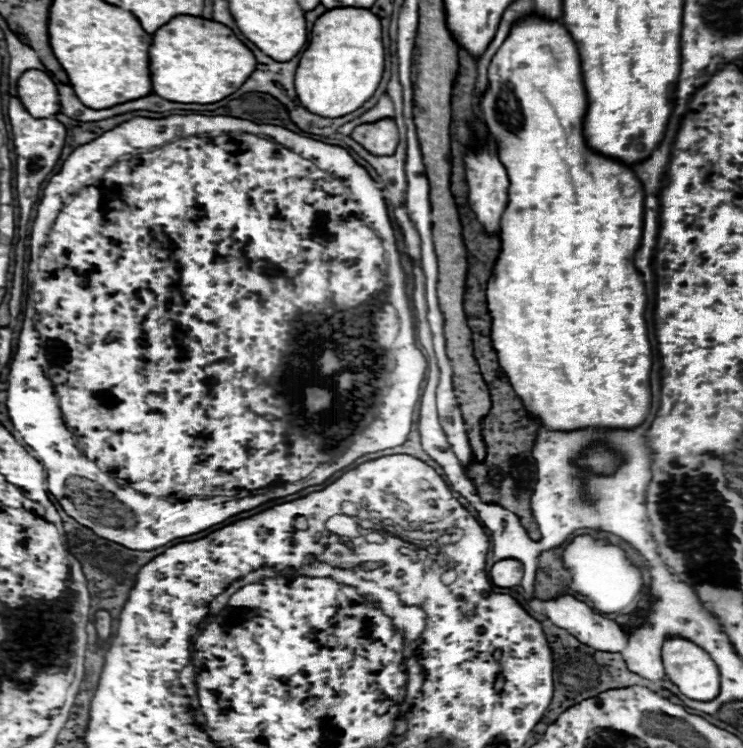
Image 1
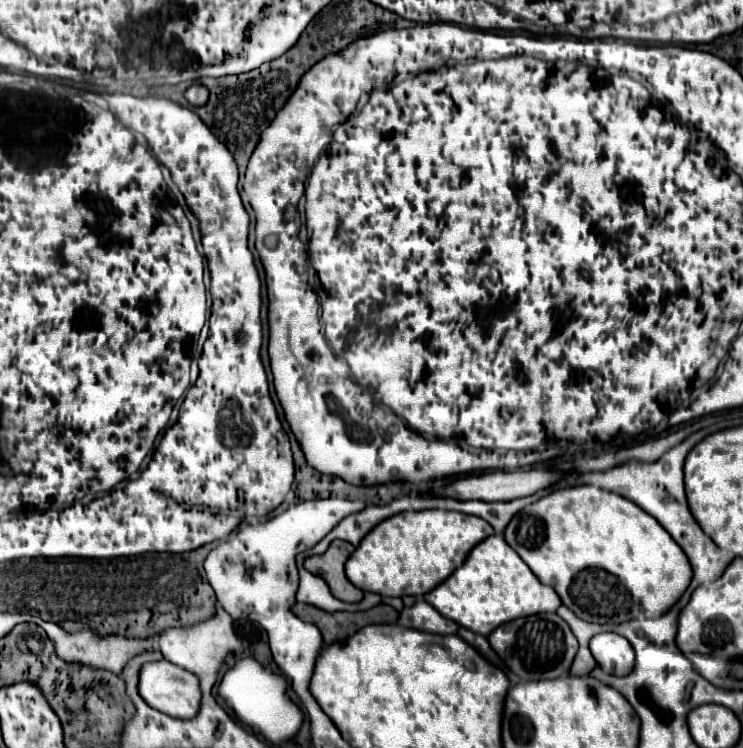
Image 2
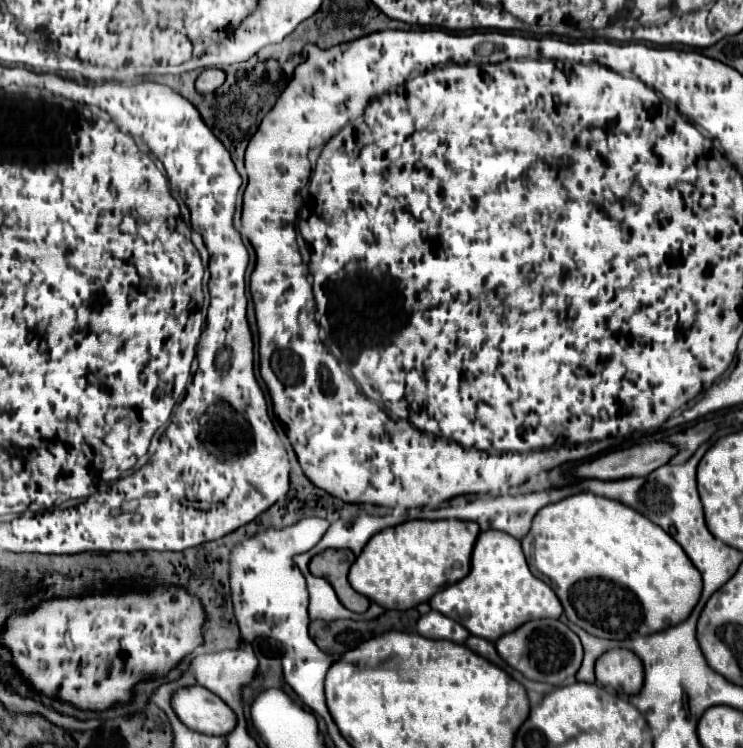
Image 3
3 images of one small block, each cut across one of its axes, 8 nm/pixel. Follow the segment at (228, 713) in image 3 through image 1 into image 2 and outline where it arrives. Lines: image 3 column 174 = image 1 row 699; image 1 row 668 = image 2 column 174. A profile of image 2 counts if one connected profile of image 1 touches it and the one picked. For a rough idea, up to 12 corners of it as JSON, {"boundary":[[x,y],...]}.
{"boundary":[[168,660],[144,664],[138,690],[148,706],[190,720],[198,678]]}

